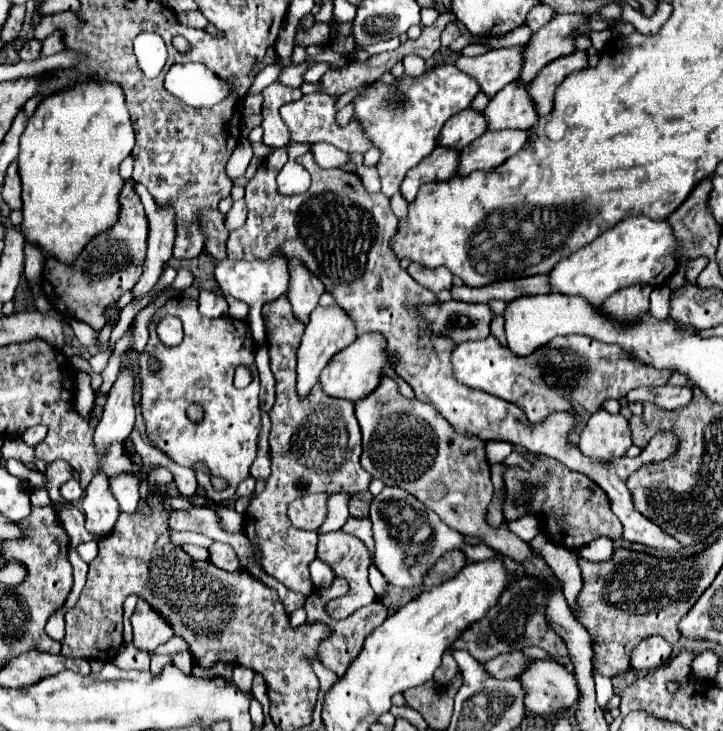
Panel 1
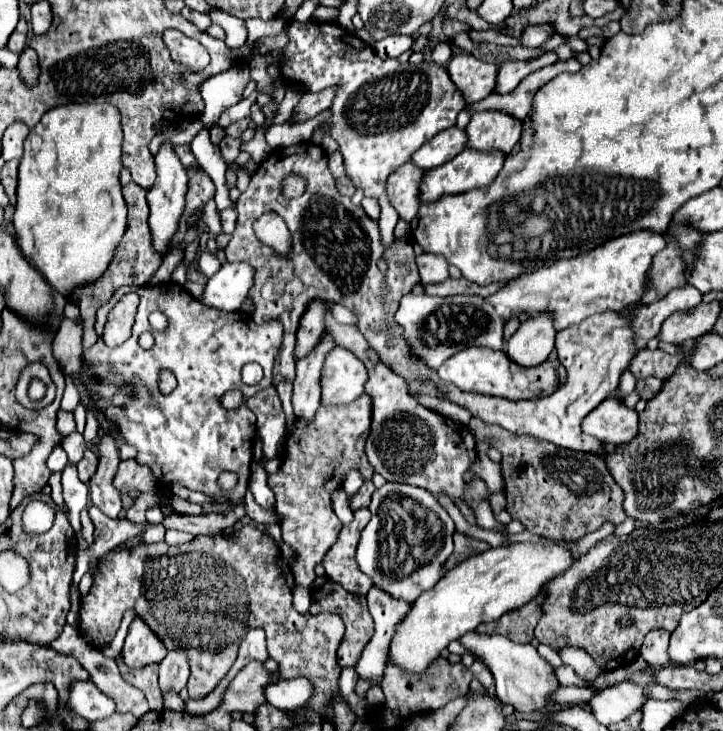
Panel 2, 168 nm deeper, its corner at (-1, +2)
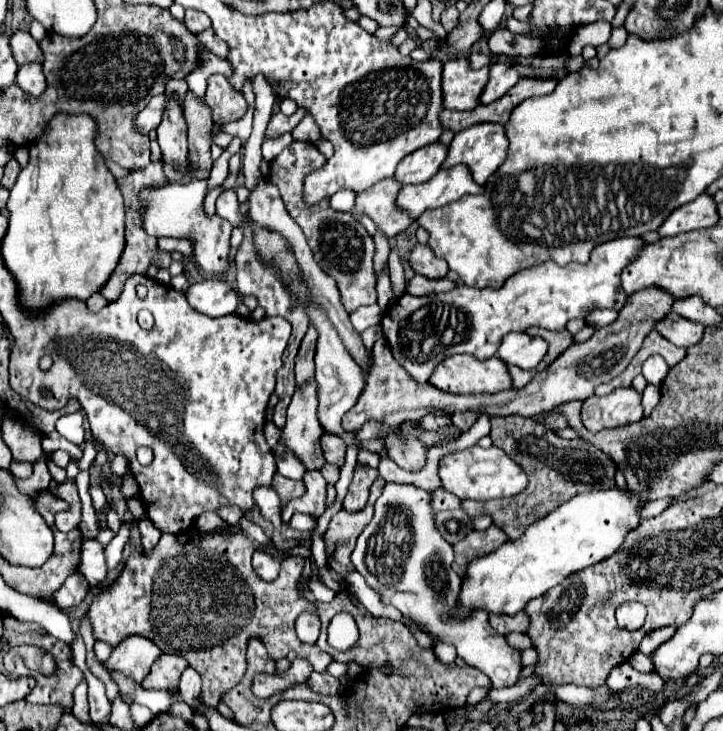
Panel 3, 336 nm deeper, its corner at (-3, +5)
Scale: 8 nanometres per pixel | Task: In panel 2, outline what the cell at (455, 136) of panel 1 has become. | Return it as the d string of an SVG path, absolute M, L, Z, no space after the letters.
M453 126L453 130L443 130L441 134L437 134L437 138L433 138L433 142L421 146L421 150L413 154L411 162L421 170L431 170L453 160L463 150L465 150L465 132Z

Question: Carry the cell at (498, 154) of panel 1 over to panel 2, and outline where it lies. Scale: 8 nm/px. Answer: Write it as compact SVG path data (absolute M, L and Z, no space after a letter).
M463 150L461 154L457 154L447 164L425 172L425 176L419 184L419 202L429 204L429 202L437 202L449 194L463 194L463 192L473 190L473 188L485 188L495 180L499 170L503 168L503 160L505 160L503 154L491 154L489 156L489 154L481 154L477 150Z

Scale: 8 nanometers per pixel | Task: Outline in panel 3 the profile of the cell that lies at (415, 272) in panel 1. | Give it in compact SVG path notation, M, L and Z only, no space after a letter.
M415 245L409 261L411 261L411 267L415 273L425 275L429 279L441 279L449 271L447 261L435 257L435 253L427 245Z

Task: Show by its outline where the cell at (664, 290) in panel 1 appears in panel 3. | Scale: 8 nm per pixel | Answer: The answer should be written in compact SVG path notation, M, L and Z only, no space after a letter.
M651 355L643 363L643 375L651 385L659 385L665 379L667 371L669 371L669 365L665 363L665 359L661 355Z

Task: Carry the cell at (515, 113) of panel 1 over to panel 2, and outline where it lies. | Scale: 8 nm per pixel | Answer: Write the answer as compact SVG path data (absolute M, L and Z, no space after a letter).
M473 114L465 128L467 148L481 152L503 152L505 156L521 138L521 122L509 118L507 114Z

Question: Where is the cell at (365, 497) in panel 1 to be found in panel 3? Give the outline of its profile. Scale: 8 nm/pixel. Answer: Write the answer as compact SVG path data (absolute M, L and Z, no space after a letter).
M357 467L355 469L355 477L349 485L349 491L343 499L343 509L345 511L361 511L367 503L369 497L369 487L371 483L377 479L377 469L365 469L365 467Z

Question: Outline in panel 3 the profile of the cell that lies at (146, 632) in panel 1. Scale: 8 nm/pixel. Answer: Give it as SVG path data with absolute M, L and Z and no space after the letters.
M131 635L131 639L123 639L123 643L119 643L119 647L113 649L105 665L141 683L159 655L161 651L159 647L155 647L155 643L143 639L141 635Z

